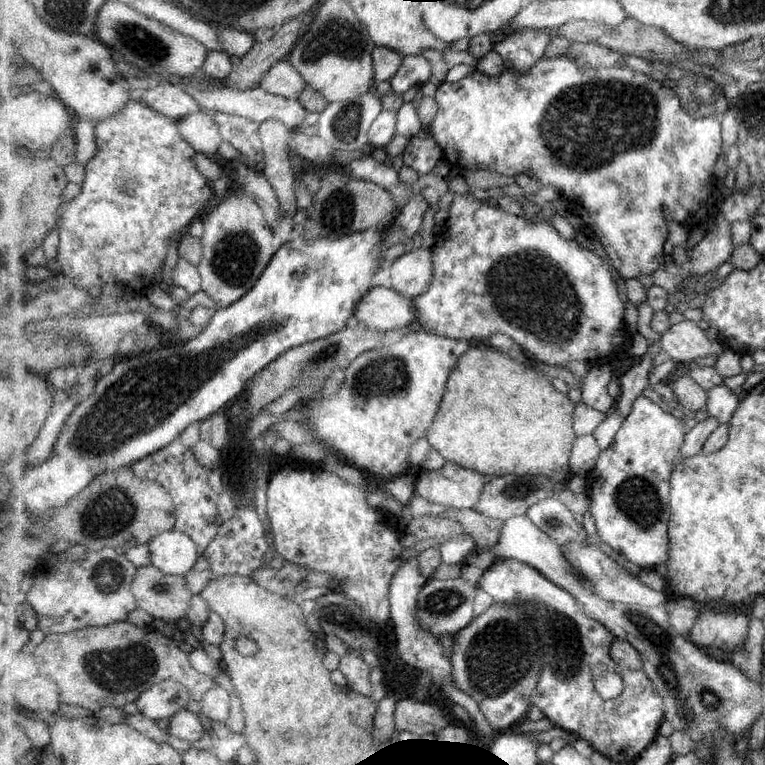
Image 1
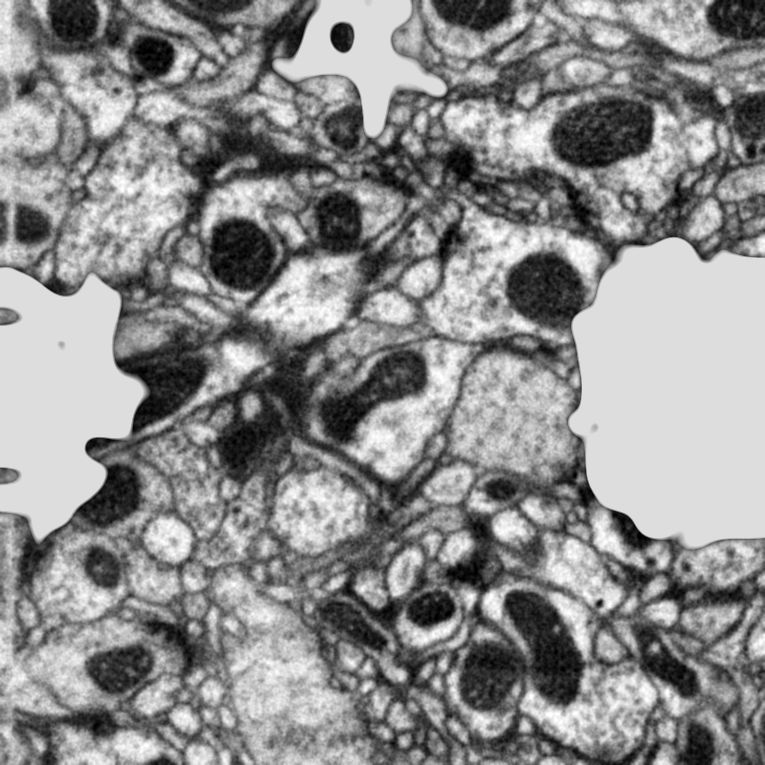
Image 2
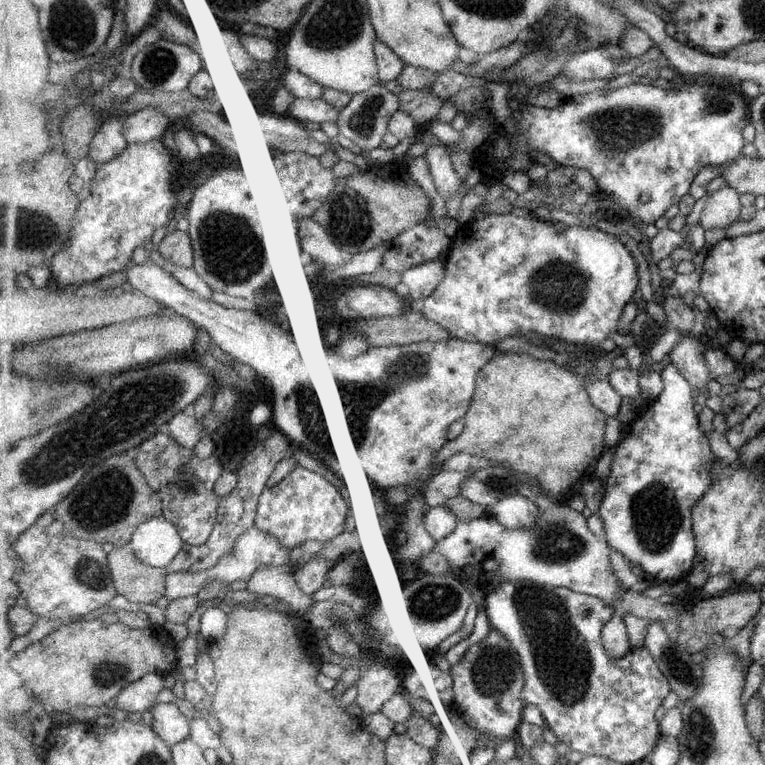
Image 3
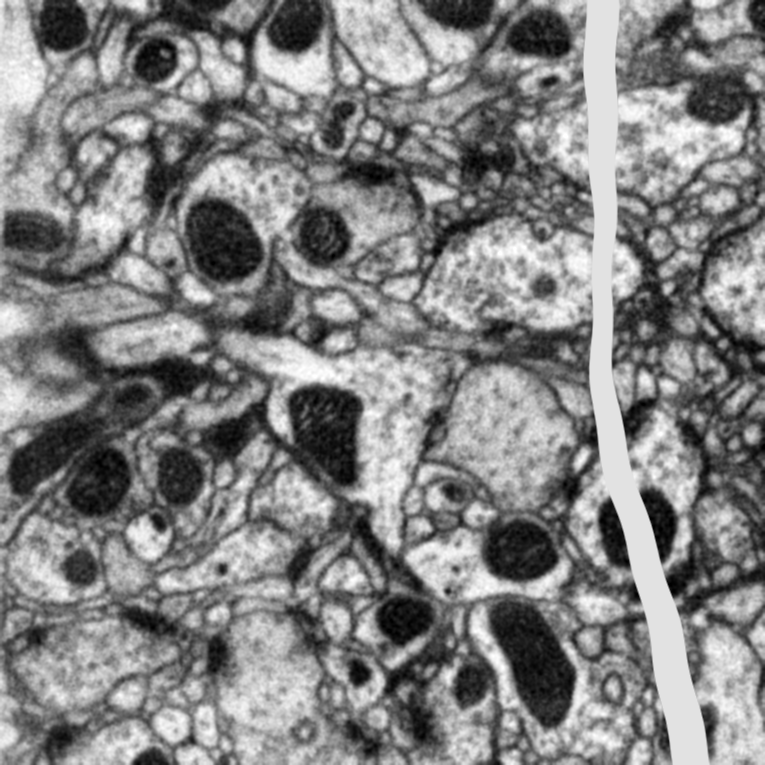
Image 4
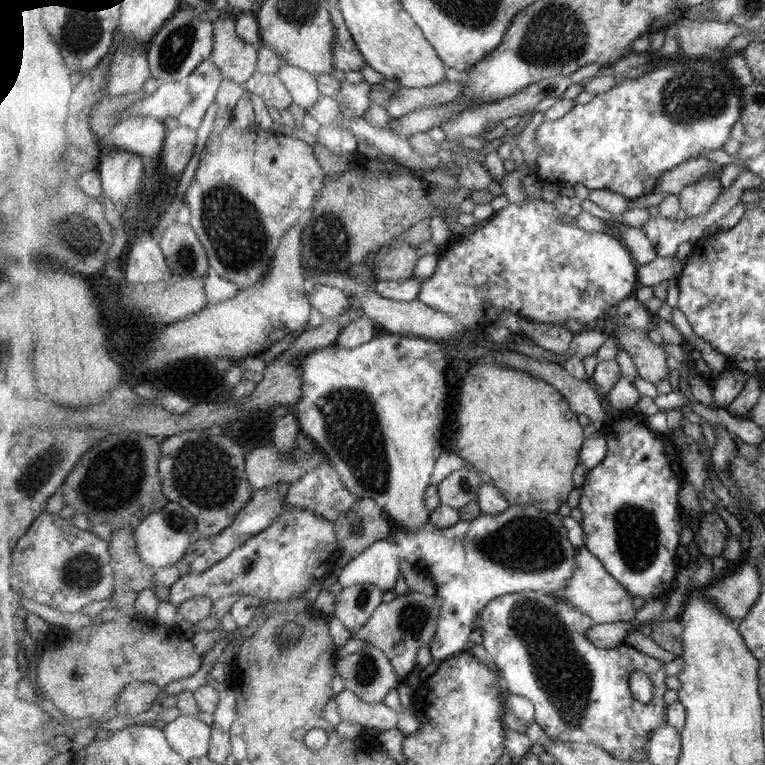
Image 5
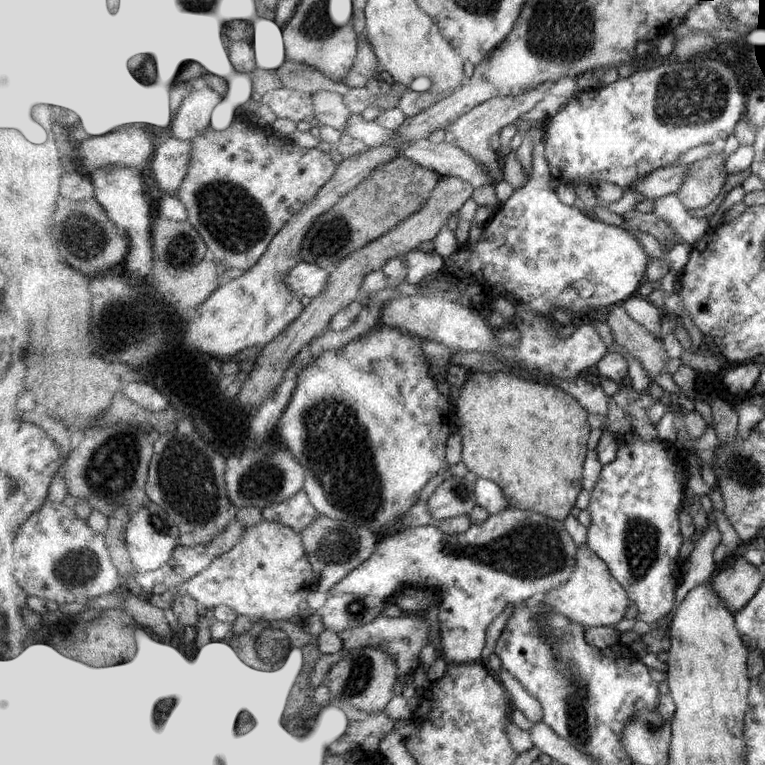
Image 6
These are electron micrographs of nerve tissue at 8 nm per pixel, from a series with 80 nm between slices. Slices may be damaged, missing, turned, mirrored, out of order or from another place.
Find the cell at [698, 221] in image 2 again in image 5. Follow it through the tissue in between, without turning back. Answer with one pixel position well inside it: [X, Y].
[700, 199]

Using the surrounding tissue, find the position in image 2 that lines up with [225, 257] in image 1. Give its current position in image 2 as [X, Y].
[229, 259]

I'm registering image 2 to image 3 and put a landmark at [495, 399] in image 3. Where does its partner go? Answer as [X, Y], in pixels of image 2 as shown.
[483, 402]

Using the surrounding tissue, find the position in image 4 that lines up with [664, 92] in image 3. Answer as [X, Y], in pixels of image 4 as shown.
[660, 93]

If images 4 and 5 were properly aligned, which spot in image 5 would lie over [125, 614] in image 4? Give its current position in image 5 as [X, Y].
[140, 620]

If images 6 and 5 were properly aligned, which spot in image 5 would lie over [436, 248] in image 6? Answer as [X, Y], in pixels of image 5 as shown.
[435, 255]

